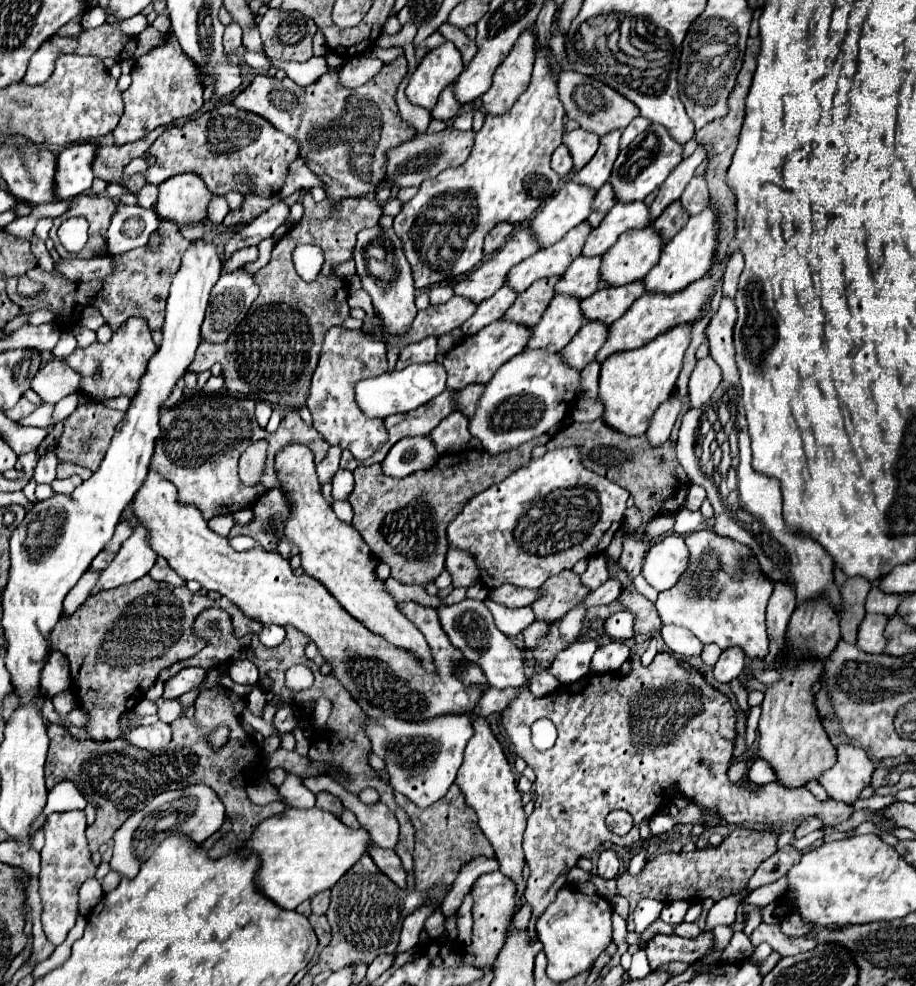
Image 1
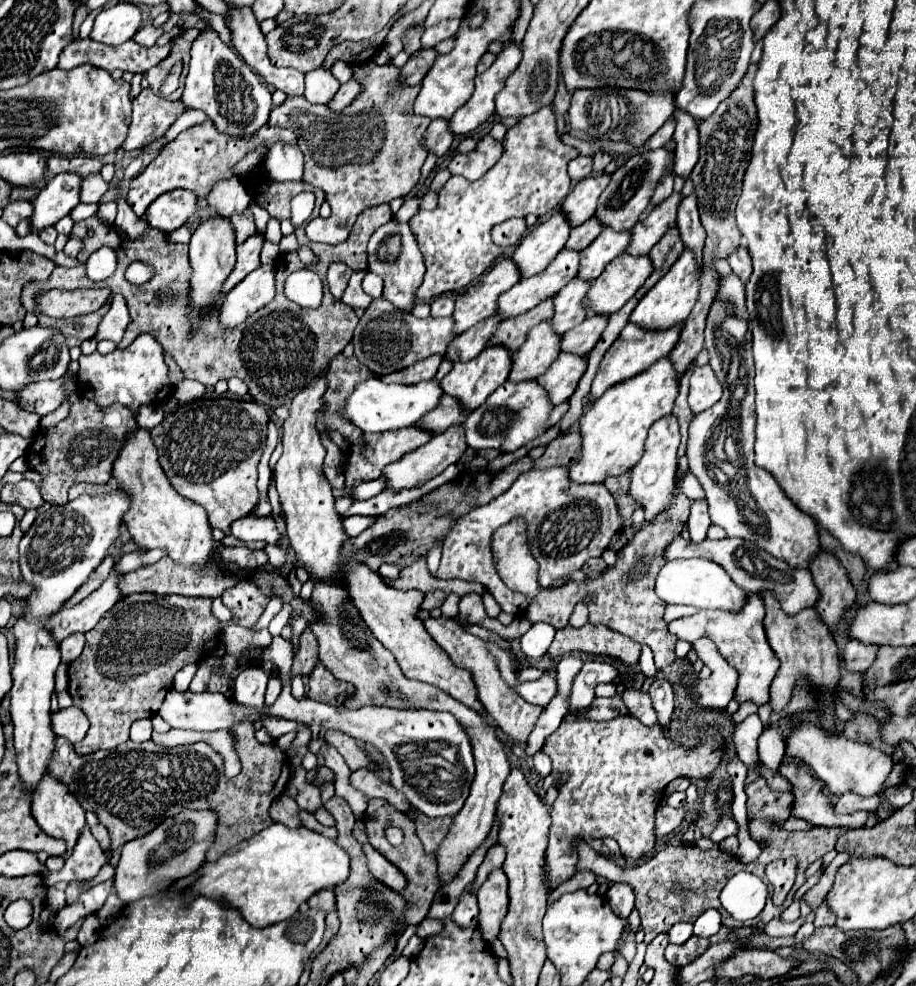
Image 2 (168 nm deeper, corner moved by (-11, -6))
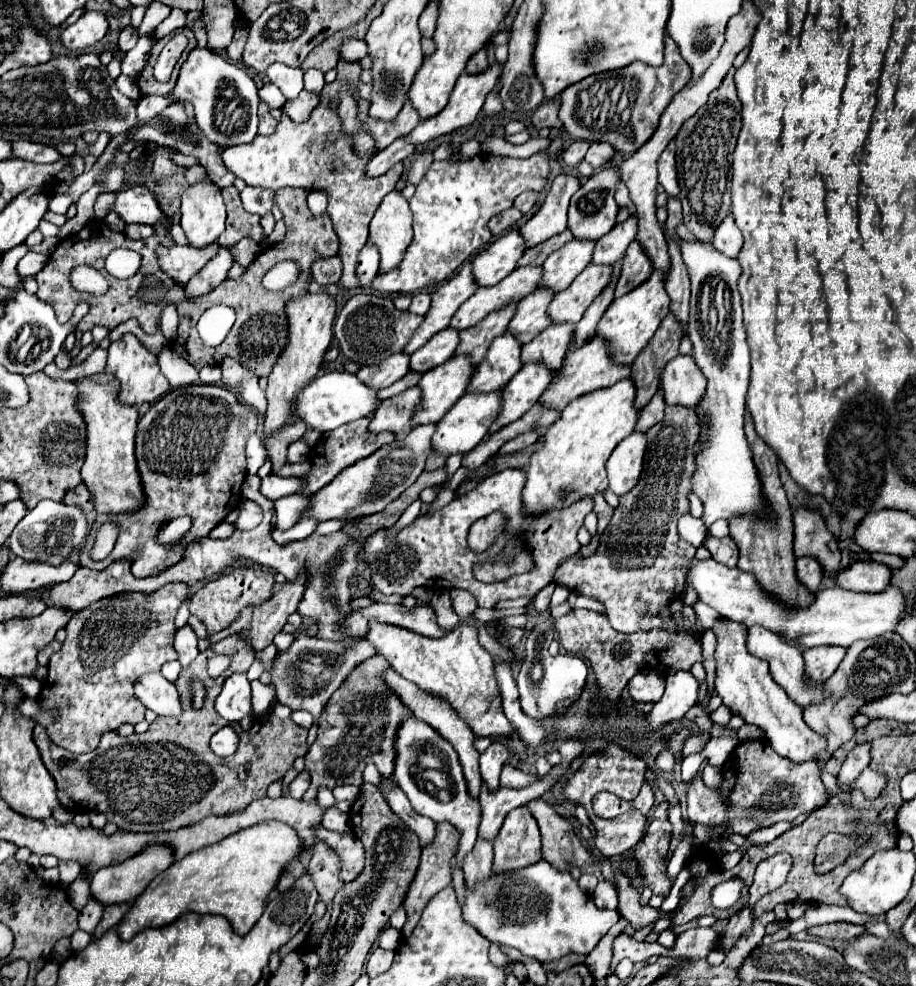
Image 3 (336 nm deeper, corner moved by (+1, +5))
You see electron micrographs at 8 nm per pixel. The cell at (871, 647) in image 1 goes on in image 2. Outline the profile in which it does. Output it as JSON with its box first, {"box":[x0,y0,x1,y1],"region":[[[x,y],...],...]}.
{"box":[843,640,877,672],"region":[[[849,640],[843,654],[851,672],[865,672],[877,658],[877,644],[861,644],[859,640]]]}

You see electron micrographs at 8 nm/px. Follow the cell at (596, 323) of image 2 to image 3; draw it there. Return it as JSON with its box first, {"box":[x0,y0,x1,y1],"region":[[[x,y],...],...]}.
{"box":[521,323,573,371],"region":[[[573,323],[563,325],[549,325],[543,329],[531,343],[523,345],[521,349],[521,361],[523,363],[543,363],[549,365],[549,369],[557,371],[563,363],[563,355],[569,347],[569,337],[573,333]]]}

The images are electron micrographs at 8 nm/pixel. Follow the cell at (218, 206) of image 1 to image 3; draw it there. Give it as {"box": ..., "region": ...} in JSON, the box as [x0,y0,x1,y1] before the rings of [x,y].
{"box":[185,165,207,185],"region":[[[191,165],[185,171],[185,179],[187,179],[189,185],[193,185],[197,179],[203,179],[203,177],[207,177],[207,171],[201,165]]]}

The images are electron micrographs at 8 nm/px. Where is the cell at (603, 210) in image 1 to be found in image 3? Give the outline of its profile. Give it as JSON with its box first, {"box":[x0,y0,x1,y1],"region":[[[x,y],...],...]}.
{"box":[521,229,573,265],"region":[[[565,229],[561,235],[555,235],[555,237],[547,239],[547,241],[543,241],[541,245],[529,249],[529,251],[523,255],[521,261],[533,261],[531,265],[541,265],[541,263],[543,263],[543,261],[553,253],[553,251],[561,249],[569,239],[573,239],[573,237],[571,237],[571,233]]]}

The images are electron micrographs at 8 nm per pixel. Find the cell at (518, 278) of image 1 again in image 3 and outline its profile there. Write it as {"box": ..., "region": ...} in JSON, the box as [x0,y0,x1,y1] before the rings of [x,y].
{"box":[449,267,541,331],"region":[[[519,267],[513,273],[509,273],[501,283],[489,287],[489,289],[477,289],[473,297],[469,297],[453,315],[453,321],[449,323],[451,329],[463,331],[479,323],[485,315],[491,311],[499,311],[501,307],[509,303],[517,303],[529,293],[537,289],[537,281],[541,279],[541,267]]]}

